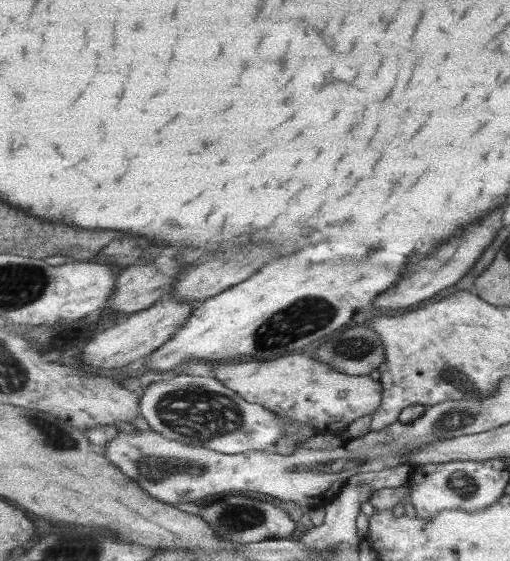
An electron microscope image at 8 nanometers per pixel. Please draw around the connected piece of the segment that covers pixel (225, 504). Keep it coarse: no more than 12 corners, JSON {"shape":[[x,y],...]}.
{"shape":[[228,494],[198,515],[226,541],[288,539],[286,509]]}

